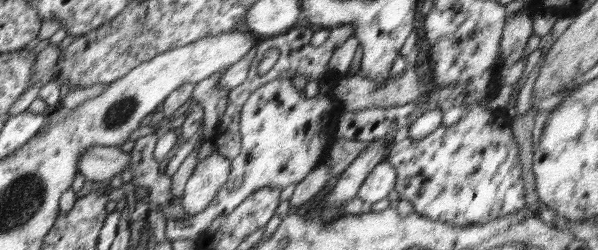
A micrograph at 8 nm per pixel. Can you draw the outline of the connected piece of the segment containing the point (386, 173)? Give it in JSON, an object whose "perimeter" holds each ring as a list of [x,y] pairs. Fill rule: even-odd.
{"perimeter":[[[386,160],[380,162],[368,177],[360,185],[357,196],[367,204],[367,206],[388,197],[388,194],[395,189],[397,171],[391,163]]]}

